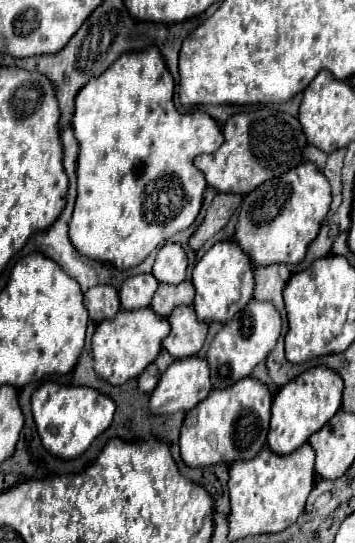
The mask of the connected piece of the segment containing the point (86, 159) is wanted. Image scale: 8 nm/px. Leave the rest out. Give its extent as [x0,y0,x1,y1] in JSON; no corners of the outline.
[69,46,223,270]

